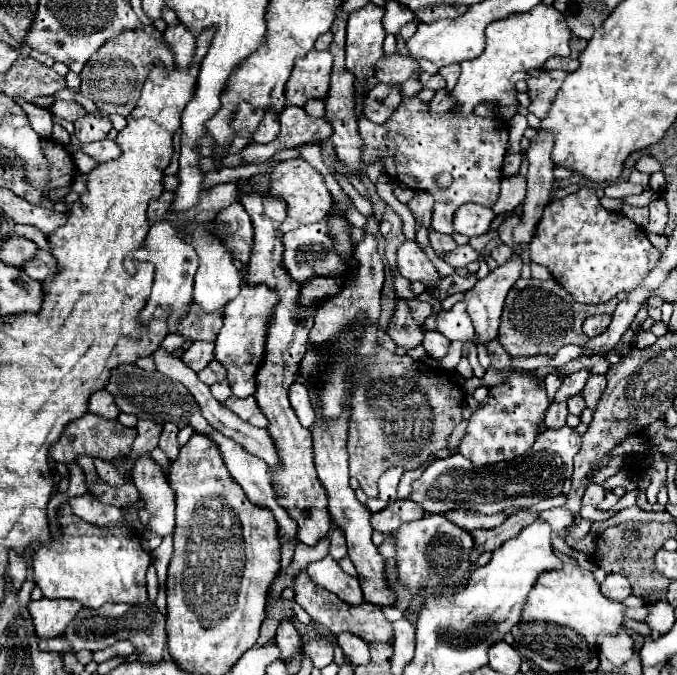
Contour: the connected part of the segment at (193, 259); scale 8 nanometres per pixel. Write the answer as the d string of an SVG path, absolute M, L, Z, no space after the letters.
M156 223L152 225L146 245L142 249L134 251L134 257L138 261L152 261L156 265L152 295L142 311L142 319L150 319L156 307L172 309L176 313L182 313L192 303L192 289L194 289L194 273L198 269L198 255L192 247L192 241L182 241L176 237L176 227L172 223Z

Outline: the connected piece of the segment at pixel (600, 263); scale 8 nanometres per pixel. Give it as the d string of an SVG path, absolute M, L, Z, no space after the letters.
M580 189L564 199L550 201L538 223L536 235L530 243L530 261L544 265L560 285L572 293L572 297L584 305L598 305L616 299L620 291L632 291L652 271L652 265L660 261L660 251L648 241L646 231L622 213L606 211L594 189Z

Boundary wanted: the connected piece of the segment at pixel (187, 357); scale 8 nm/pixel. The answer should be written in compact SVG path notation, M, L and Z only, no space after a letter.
M208 341L192 343L182 355L182 361L188 367L192 367L196 373L202 371L212 359L214 359L214 343L208 343Z

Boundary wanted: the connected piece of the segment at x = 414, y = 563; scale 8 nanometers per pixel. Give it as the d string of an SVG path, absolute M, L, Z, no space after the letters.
M428 515L424 519L402 525L396 535L396 565L400 573L400 585L408 589L460 589L468 581L472 567L468 555L472 551L472 535L458 525L452 525L440 515Z

